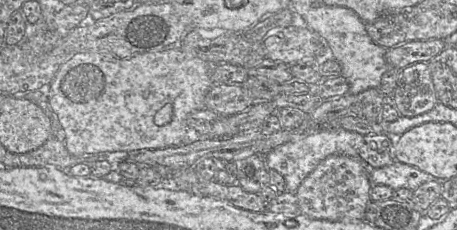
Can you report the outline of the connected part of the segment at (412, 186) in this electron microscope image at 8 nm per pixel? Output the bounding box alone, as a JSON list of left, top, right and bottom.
[369,160,438,191]

